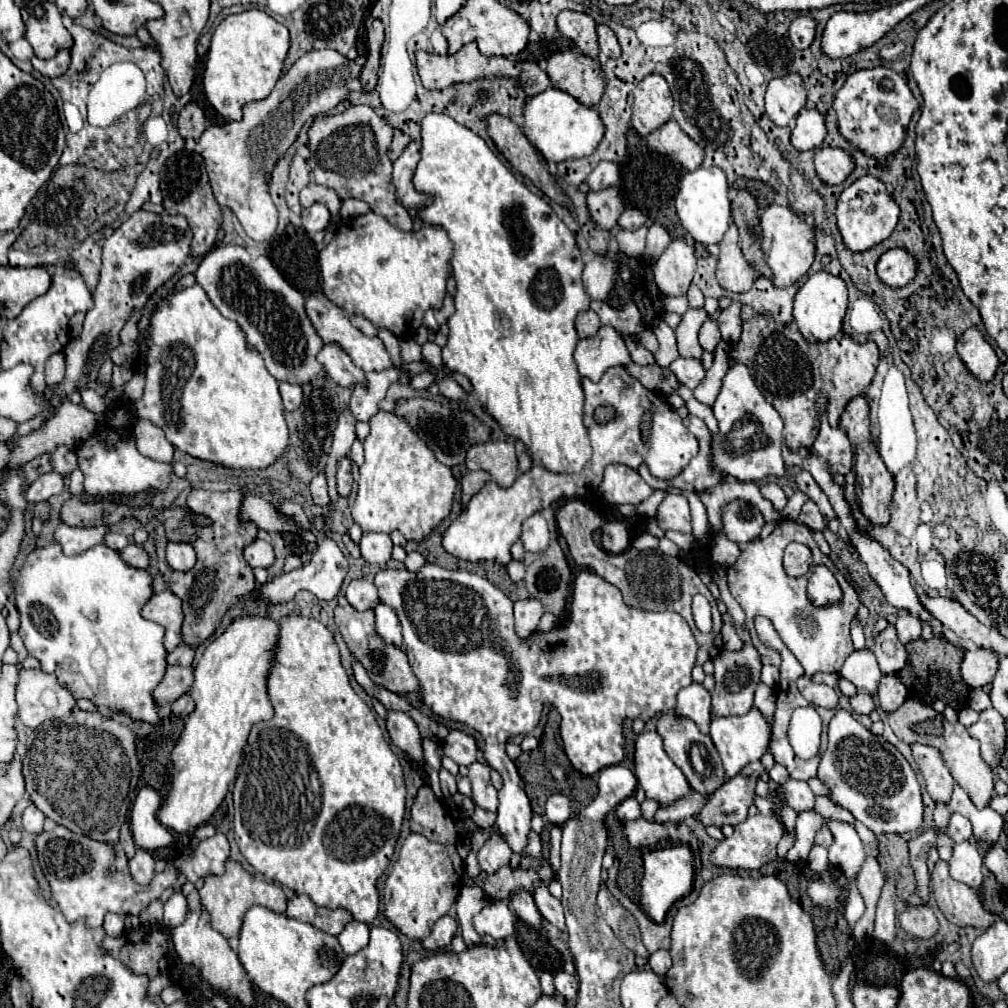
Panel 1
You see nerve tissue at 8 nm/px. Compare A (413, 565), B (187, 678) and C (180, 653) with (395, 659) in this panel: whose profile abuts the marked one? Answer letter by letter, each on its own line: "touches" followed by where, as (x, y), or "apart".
A: apart
B: apart
C: apart

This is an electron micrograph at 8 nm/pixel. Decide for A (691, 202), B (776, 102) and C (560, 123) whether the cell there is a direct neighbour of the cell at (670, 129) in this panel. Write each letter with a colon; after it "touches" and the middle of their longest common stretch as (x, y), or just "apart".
A: touches (693, 169)
B: apart
C: apart

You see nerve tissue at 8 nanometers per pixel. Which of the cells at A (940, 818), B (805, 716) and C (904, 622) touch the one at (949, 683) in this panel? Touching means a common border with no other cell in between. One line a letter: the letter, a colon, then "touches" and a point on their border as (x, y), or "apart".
A: apart
B: apart
C: touches (912, 640)

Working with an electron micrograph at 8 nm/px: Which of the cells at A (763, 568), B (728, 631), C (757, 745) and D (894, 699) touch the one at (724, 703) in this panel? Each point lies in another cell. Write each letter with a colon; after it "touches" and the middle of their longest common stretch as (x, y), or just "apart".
A: touches (757, 652)
B: touches (734, 651)
C: touches (733, 715)
D: apart

